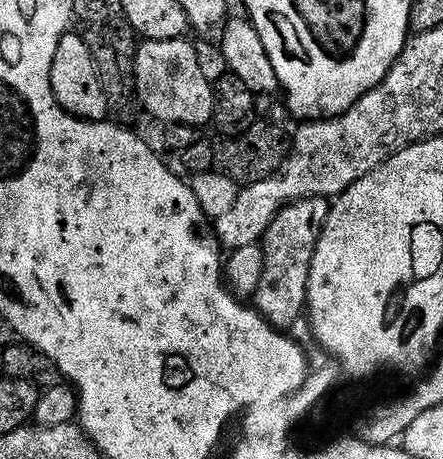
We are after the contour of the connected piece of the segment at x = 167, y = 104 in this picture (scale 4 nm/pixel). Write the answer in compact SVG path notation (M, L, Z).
M186 37L173 40L144 41L135 51L135 79L139 89L139 101L142 109L148 110L159 124L189 124L206 127L214 116L214 92L212 82L205 78L197 62L194 45Z

